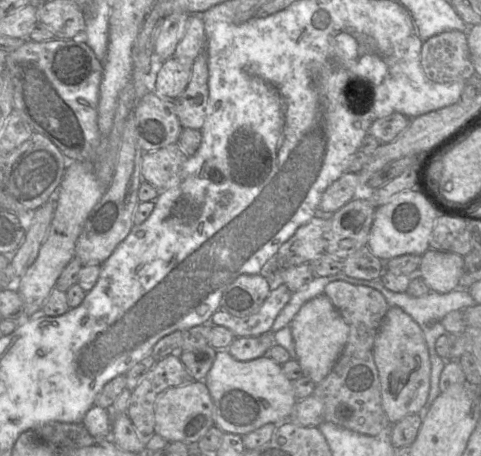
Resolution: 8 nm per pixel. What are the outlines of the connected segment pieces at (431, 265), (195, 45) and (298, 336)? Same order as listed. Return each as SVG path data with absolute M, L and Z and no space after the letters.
M434 249L421 256L421 264L414 276L421 276L431 291L445 294L459 288L464 257Z
M191 14L188 17L183 38L176 47L173 57L180 61L193 63L206 48L206 33L202 16Z
M319 295L306 302L290 323L294 345L304 376L318 385L328 376L342 354L348 341L349 326L325 295Z

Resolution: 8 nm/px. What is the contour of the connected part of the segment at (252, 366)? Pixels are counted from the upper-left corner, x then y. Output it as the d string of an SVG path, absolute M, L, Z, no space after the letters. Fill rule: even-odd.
M227 349L217 350L214 363L204 382L214 403L215 426L224 433L243 436L268 423L280 424L289 419L297 402L292 381L285 376L282 366L267 355L251 361L238 361L231 356Z

